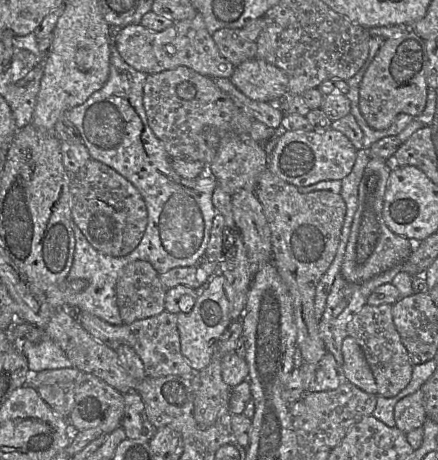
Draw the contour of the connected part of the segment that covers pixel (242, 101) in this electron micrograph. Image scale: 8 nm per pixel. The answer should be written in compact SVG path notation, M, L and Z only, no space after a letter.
M212 78L215 84L227 93L233 102L249 116L261 121L265 125L278 130L284 113L275 103L255 101L243 94L230 80L230 78Z

